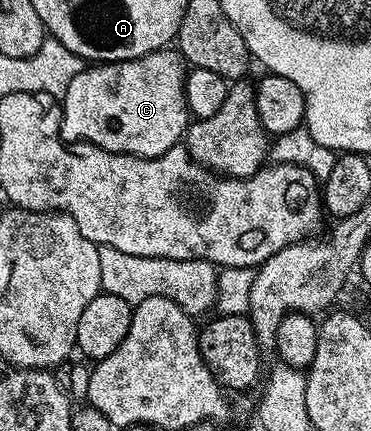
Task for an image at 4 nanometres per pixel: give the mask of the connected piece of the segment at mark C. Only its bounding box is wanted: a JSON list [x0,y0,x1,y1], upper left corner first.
[61,50,187,158]

